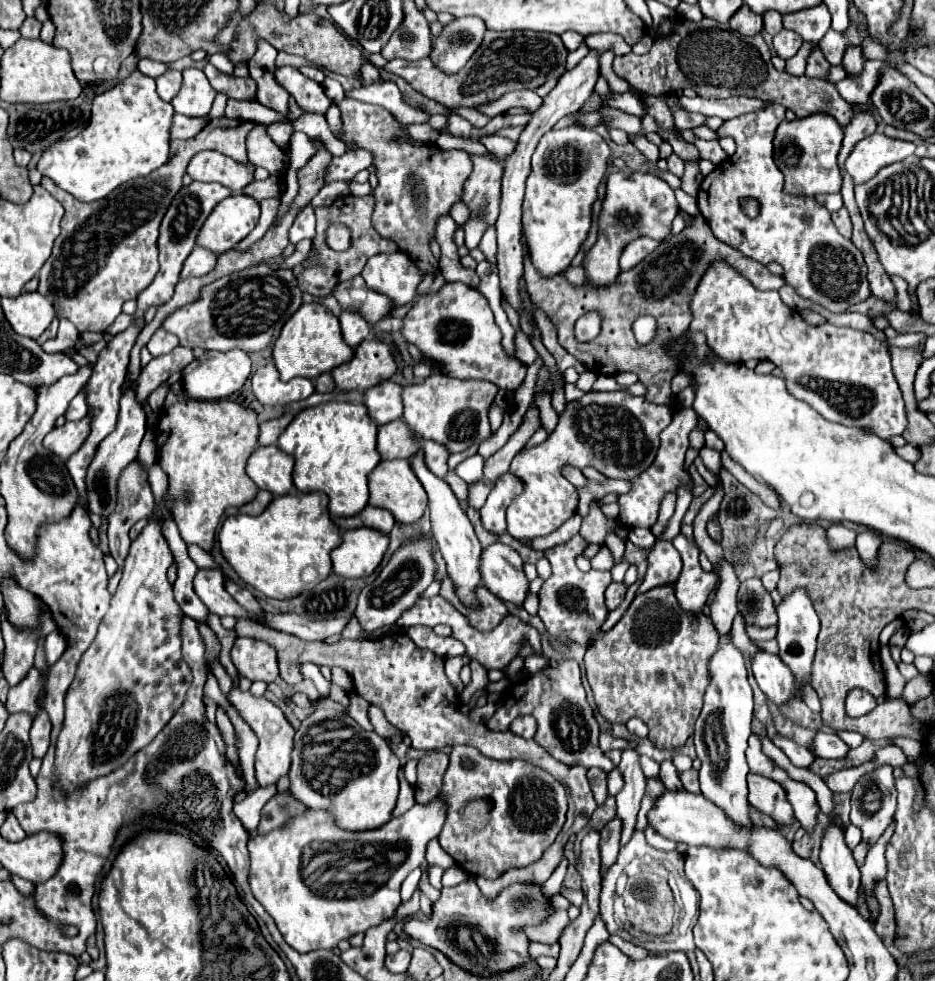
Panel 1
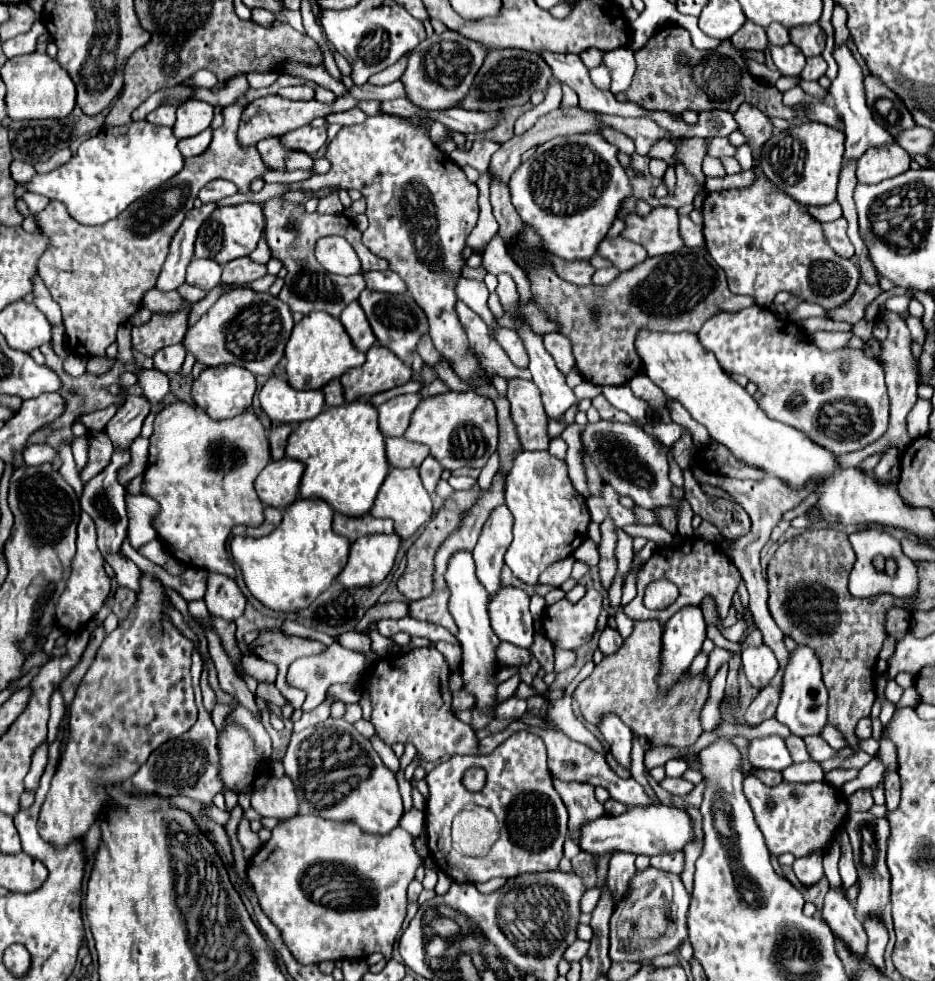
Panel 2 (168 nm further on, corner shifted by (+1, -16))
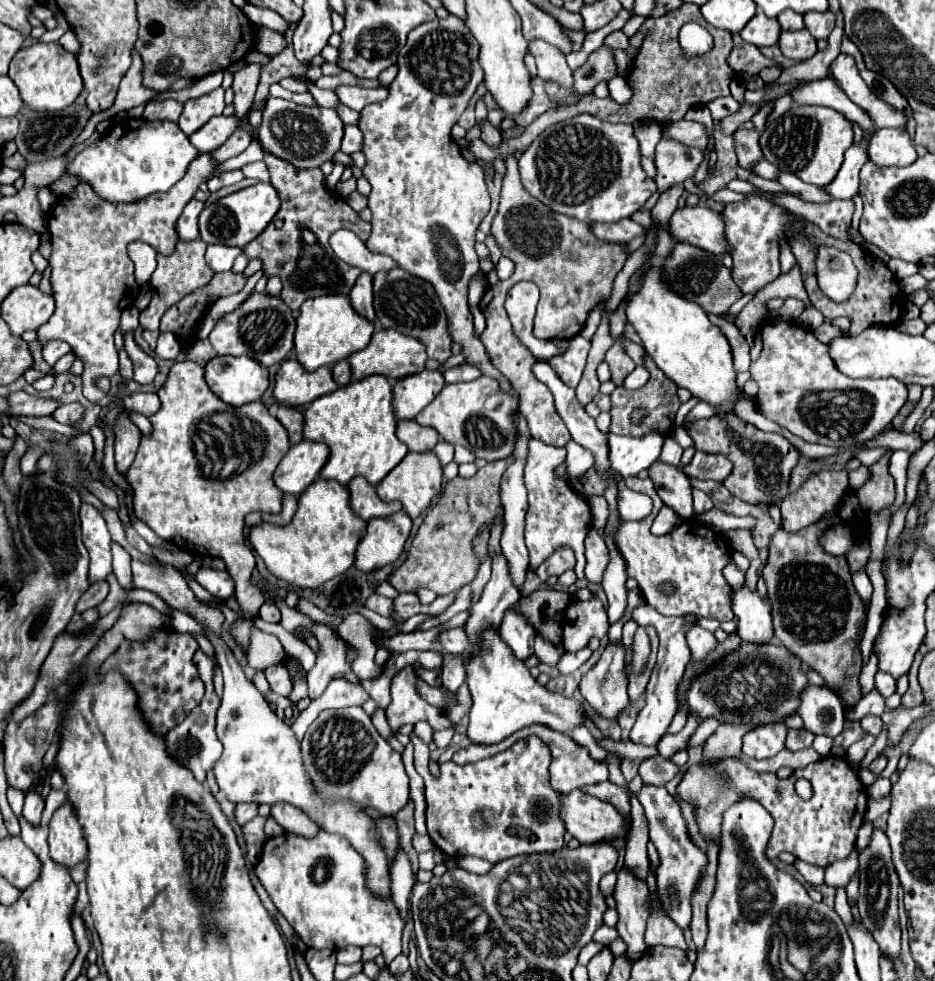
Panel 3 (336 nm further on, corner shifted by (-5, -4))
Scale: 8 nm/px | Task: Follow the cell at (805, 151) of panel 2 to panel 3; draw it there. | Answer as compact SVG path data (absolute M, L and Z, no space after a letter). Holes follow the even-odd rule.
M793 106L761 132L759 144L763 158L781 172L791 172L807 184L825 188L835 178L835 172L839 172L843 152L853 144L853 130L851 122L837 110L825 106Z

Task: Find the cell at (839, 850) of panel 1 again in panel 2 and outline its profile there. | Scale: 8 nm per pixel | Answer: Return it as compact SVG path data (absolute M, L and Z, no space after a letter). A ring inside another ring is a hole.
M829 890L825 896L825 906L821 910L823 920L829 924L833 934L849 944L849 950L857 958L865 958L867 934L863 922L855 916L855 906L845 898L843 890Z

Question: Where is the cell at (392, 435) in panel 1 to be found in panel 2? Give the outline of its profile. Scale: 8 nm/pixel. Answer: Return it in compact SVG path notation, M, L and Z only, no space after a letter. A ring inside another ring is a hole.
M387 438L385 444L391 468L417 468L429 456L429 448L405 438Z

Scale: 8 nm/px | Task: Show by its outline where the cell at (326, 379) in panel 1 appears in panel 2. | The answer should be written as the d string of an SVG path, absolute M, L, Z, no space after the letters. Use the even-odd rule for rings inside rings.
M331 380L323 388L323 394L325 394L327 406L343 406L345 404L345 396L343 396L343 388L341 388L341 382L339 380Z

